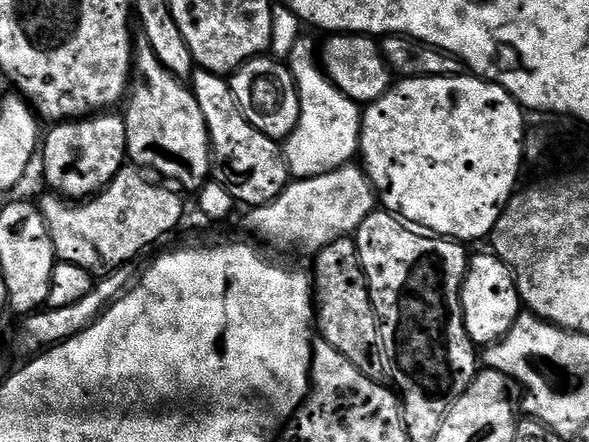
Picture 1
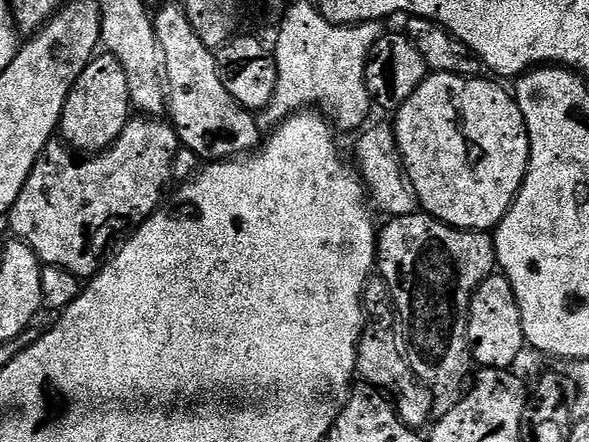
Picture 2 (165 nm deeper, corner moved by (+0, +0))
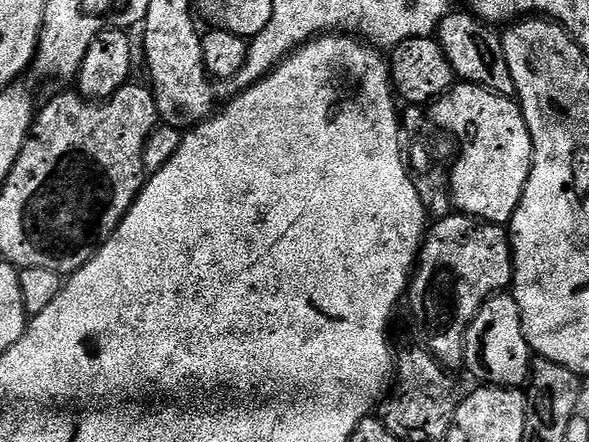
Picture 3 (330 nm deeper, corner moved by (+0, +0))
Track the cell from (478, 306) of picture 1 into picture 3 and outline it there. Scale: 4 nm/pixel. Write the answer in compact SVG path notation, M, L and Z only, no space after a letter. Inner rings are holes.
M512 294L492 296L478 310L464 335L464 368L481 385L520 388L530 380L530 349L523 333L522 314Z

